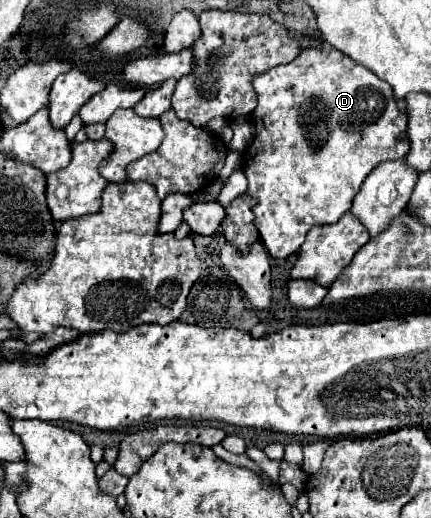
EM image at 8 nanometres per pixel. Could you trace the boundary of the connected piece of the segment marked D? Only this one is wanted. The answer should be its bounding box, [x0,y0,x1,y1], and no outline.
[244,48,410,258]

